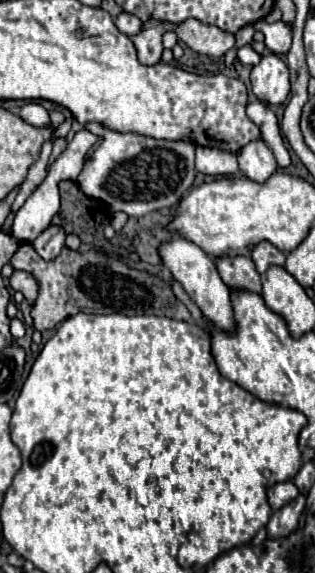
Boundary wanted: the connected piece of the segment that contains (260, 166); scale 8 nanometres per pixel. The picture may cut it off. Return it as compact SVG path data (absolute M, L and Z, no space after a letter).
M262 140L248 142L244 148L240 148L240 152L236 152L236 156L240 170L256 182L264 182L270 174L276 172L278 166L272 150Z

